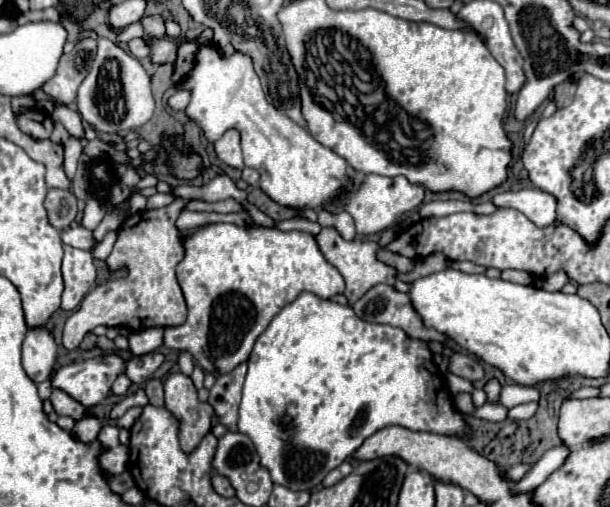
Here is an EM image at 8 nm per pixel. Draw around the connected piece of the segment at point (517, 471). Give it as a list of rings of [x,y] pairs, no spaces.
[[[519,463],[519,465],[511,467],[511,469],[505,473],[505,477],[511,479],[511,481],[518,481],[522,477],[525,477],[529,471],[531,471],[531,465],[529,465],[529,463]]]

